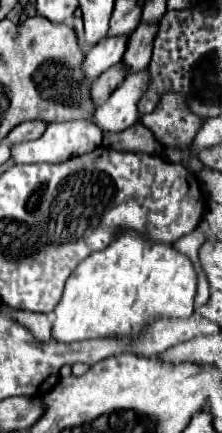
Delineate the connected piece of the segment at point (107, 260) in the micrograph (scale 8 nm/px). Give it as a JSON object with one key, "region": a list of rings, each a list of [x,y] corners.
{"region":[[[119,230],[107,248],[87,256],[67,278],[63,298],[55,308],[51,336],[59,342],[133,336],[159,316],[191,316],[195,310],[195,288],[195,268],[173,244],[153,242],[135,230]]]}

